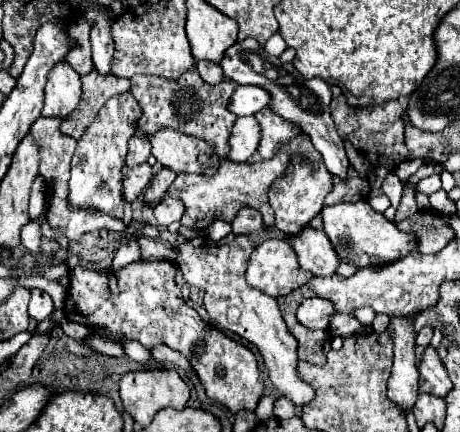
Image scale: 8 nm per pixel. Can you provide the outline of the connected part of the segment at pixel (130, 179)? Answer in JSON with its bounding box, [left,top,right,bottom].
[122,163,154,203]

